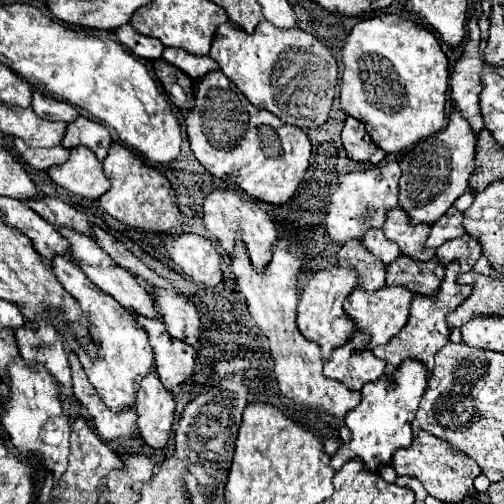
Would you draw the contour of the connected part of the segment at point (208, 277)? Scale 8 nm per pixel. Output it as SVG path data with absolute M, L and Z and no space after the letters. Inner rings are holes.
M184 234L168 242L166 250L170 258L182 268L182 272L192 280L202 282L206 286L212 286L212 282L222 280L220 254L214 248L212 240L198 234Z

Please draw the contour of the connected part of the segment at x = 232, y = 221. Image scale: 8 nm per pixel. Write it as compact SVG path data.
M216 188L204 198L204 224L210 236L218 240L224 252L232 252L234 242L242 240L248 248L250 260L256 266L256 270L262 270L268 260L272 258L272 242L276 240L278 232L270 216L258 206L258 200L250 198L242 190L230 190L230 188Z

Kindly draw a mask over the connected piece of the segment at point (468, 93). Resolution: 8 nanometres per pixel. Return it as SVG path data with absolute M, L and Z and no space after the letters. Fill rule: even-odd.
M472 16L468 20L468 38L466 38L464 50L456 58L454 68L450 72L450 88L452 88L450 96L456 108L460 108L462 116L468 118L476 134L484 126L480 108L478 108L478 94L482 90L482 80L480 80L482 56L480 56L478 44L480 44L480 28L476 24L476 16Z

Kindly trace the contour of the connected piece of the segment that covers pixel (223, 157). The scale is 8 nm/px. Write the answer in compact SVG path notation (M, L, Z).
M158 58L152 64L156 78L162 82L168 98L176 102L176 106L192 108L194 102L192 110L180 112L186 122L190 148L210 174L234 182L250 196L270 204L284 204L292 198L304 178L312 152L310 138L304 130L284 124L268 110L252 106L222 70L194 80L192 100L192 78L176 70L170 62L164 62L164 58Z

